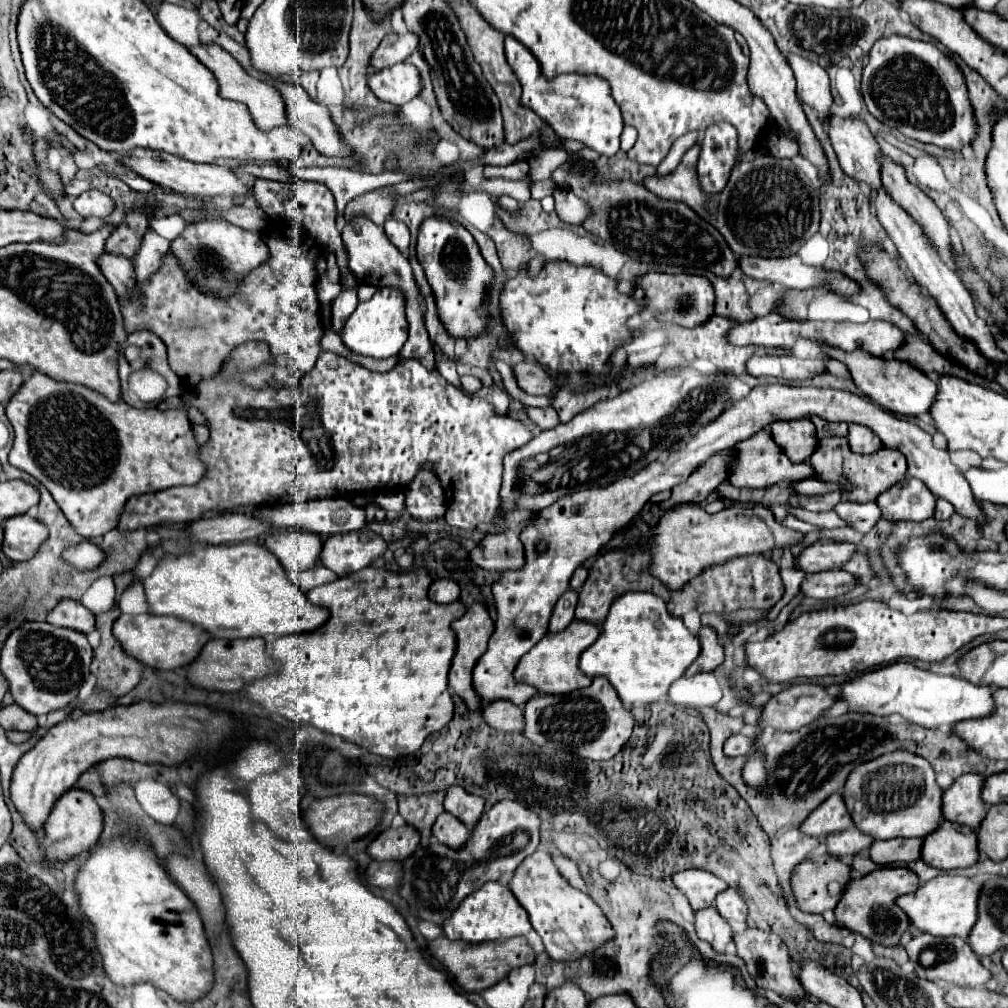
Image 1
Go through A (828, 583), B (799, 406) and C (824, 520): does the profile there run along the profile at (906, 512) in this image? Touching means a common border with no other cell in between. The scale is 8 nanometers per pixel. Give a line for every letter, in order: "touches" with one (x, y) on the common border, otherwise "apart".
A: apart
B: touches (924, 485)
C: apart

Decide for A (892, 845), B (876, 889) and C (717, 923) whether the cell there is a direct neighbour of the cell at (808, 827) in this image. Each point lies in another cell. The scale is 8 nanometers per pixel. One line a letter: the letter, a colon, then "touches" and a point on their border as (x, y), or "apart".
A: apart
B: apart
C: apart

